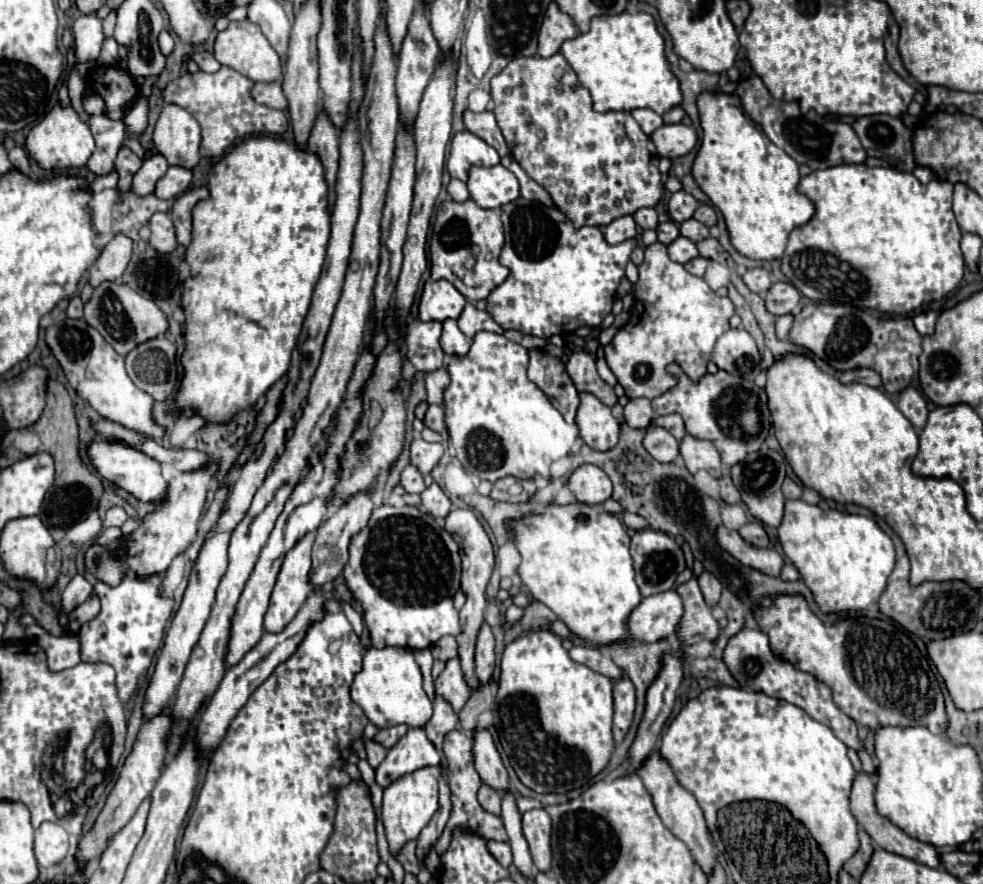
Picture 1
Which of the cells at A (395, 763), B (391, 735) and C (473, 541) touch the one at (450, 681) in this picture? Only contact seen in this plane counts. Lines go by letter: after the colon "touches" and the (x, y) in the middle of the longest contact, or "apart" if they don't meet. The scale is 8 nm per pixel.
A: apart
B: apart
C: touches (463, 675)

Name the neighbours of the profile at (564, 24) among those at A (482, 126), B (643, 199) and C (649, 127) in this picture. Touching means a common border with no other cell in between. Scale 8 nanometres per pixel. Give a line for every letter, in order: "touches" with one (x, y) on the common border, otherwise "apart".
A: apart
B: touches (547, 57)
C: apart

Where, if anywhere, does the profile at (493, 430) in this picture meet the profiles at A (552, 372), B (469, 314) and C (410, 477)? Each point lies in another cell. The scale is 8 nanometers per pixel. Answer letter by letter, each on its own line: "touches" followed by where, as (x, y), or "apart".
A: touches (544, 393)
B: touches (486, 331)
C: apart

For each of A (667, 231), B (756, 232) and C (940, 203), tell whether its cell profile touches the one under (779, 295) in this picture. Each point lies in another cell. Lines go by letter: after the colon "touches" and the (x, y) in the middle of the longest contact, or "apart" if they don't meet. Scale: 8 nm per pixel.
A: apart
B: apart
C: touches (794, 287)

